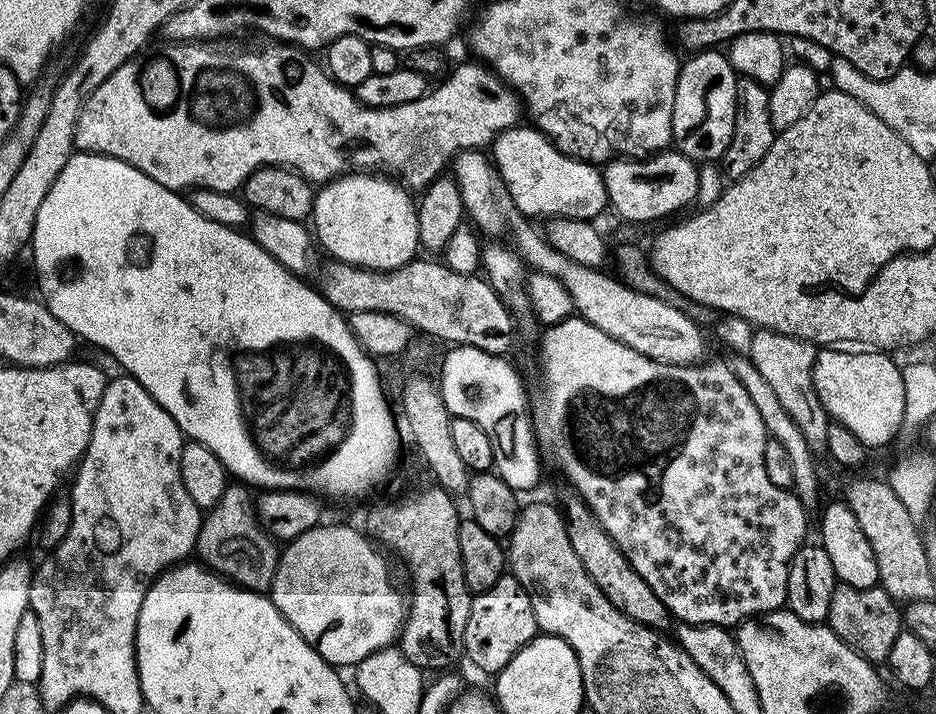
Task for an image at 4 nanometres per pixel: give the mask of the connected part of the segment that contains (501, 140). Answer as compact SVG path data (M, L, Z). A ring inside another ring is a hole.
M524 127L508 128L490 144L490 159L517 211L527 218L569 216L575 220L595 221L596 215L609 207L601 169L587 160L567 156L539 128Z

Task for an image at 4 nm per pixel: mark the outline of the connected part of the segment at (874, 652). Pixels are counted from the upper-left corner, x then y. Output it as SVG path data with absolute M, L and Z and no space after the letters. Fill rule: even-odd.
M837 583L834 595L830 598L830 614L827 627L846 646L850 646L863 660L873 666L887 665L894 638L902 630L902 608L886 590L879 586L859 588Z

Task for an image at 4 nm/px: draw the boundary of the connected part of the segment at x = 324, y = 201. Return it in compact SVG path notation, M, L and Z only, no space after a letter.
M368 170L341 174L336 179L328 181L315 193L310 224L319 247L323 251L325 248L331 259L341 260L359 268L370 268L373 272L389 272L403 264L409 264L420 248L416 206L417 201L413 193L403 183L387 175L373 174Z

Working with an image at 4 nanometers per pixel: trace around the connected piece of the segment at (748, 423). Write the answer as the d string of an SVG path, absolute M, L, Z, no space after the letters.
M576 314L545 327L543 331L540 362L544 368L544 385L540 388L540 397L537 400L535 397L530 404L532 426L539 447L552 451L553 458L560 463L561 470L576 487L573 488L575 495L581 496L592 508L592 513L628 559L630 566L634 566L636 573L652 587L668 608L669 617L676 619L677 616L680 624L713 624L731 629L753 617L759 618L765 612L781 611L788 598L790 562L801 544L805 543L804 531L808 528L809 513L792 490L779 488L770 482L763 458L763 451L770 439L769 432L746 387L734 376L729 365L724 362L678 365L668 364L664 360L651 360Z

